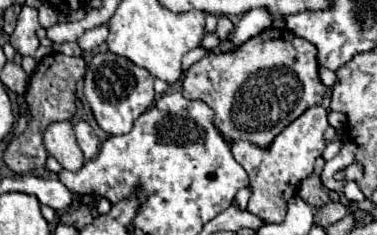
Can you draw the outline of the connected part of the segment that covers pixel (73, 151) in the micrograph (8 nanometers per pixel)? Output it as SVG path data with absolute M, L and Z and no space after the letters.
M51 123L43 135L43 145L49 155L53 155L67 171L77 171L83 167L83 153L75 141L73 123Z

